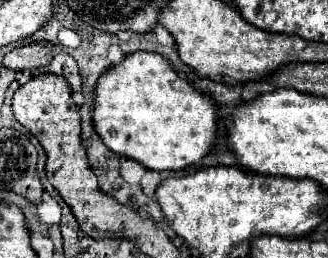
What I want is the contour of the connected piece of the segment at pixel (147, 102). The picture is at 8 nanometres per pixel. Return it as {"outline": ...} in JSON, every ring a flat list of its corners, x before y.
{"outline":[[134,52,96,82,94,126,104,144,150,170,182,170,198,164,218,138,218,102,180,78,158,52]]}

